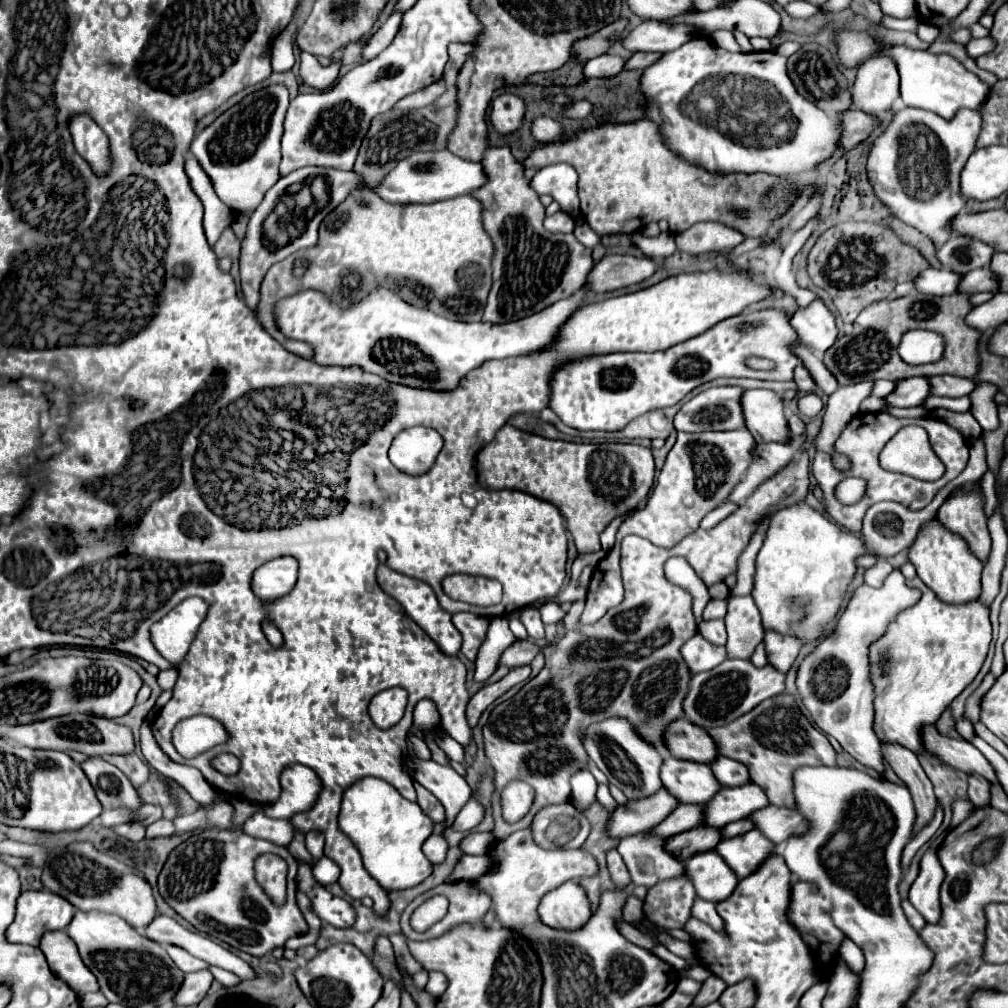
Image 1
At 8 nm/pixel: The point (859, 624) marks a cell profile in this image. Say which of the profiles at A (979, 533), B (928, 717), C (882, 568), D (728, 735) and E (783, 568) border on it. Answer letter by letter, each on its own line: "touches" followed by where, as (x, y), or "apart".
A: apart
B: touches (868, 656)
C: touches (883, 581)
D: touches (815, 724)
E: touches (841, 609)

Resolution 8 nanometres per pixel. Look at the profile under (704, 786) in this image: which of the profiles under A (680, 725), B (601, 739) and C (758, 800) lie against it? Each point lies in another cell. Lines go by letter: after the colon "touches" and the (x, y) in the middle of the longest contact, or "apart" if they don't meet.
A: touches (688, 759)
B: touches (659, 773)
C: touches (714, 795)

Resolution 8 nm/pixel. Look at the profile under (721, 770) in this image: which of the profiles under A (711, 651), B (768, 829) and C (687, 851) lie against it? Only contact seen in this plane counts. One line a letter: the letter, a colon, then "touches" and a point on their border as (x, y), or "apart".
A: apart
B: apart
C: apart

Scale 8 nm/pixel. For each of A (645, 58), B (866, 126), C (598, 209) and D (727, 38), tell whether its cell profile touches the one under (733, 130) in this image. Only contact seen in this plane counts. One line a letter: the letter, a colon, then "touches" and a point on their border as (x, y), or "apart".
A: touches (653, 63)
B: touches (839, 142)
C: touches (701, 165)
D: touches (721, 47)

